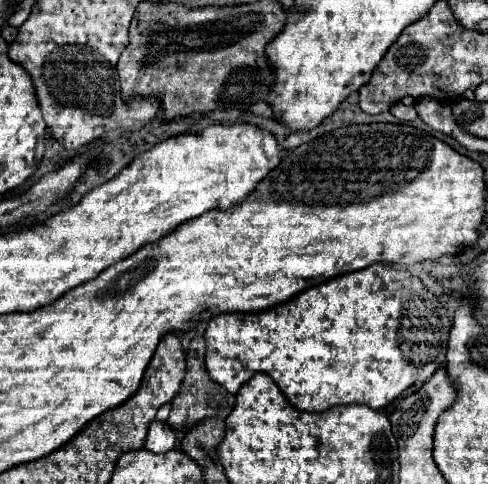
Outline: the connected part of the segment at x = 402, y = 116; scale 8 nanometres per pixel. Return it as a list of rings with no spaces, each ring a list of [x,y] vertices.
[[[402,102],[394,104],[394,106],[390,108],[390,112],[392,112],[398,120],[414,120],[414,118],[418,116],[416,110],[414,110],[414,106],[406,106],[406,104],[402,104]]]

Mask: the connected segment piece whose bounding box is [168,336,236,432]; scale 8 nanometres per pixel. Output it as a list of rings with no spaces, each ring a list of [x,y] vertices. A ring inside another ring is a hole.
[[[196,336],[192,342],[190,342],[190,350],[186,354],[186,364],[188,364],[188,370],[186,370],[186,376],[184,376],[184,382],[182,382],[182,388],[180,392],[176,394],[176,398],[172,400],[172,412],[168,416],[168,424],[174,428],[174,430],[190,430],[194,424],[198,424],[202,418],[208,418],[208,416],[218,416],[218,418],[226,418],[232,410],[234,410],[234,404],[236,404],[236,396],[230,394],[226,388],[222,388],[220,384],[216,384],[206,368],[204,368],[204,350],[206,350],[206,342],[202,336]]]

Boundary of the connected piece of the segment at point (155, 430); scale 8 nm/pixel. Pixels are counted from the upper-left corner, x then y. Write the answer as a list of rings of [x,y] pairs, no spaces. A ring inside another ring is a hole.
[[[154,420],[148,428],[148,436],[146,436],[146,444],[144,448],[150,450],[150,452],[168,452],[176,446],[176,434],[174,430],[166,424],[166,422],[160,422],[160,420]]]

